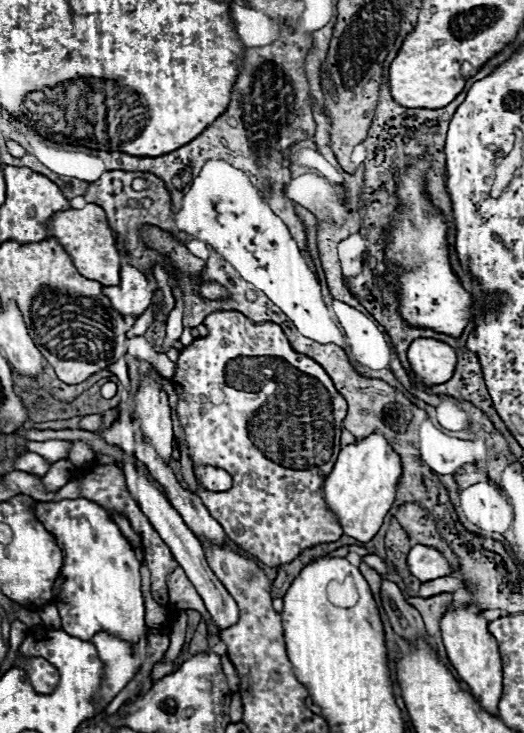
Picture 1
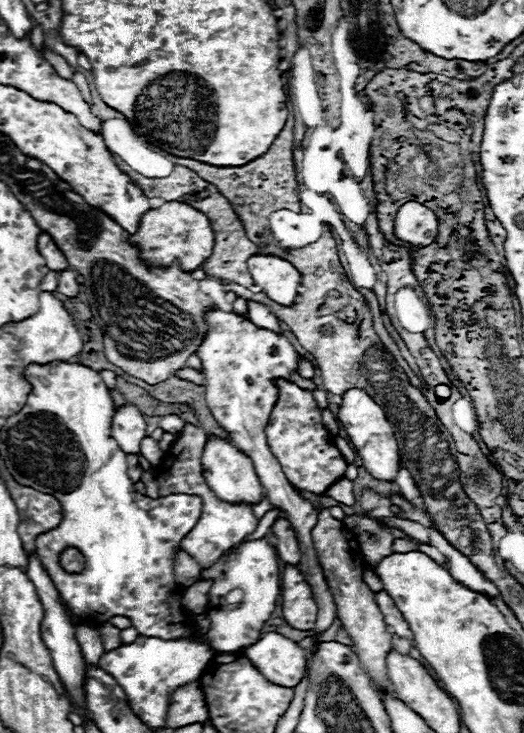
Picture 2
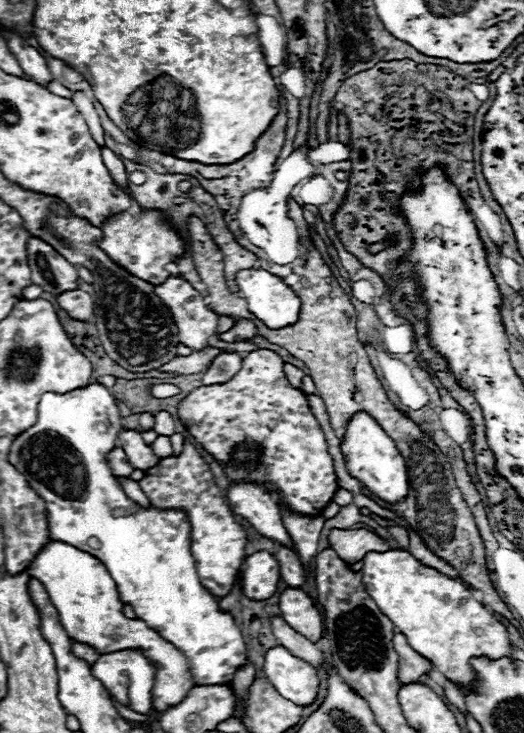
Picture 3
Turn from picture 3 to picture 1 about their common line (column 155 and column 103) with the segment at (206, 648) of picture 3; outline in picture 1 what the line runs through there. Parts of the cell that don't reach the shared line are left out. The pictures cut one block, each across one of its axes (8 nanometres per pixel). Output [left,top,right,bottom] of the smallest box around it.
[34,498,148,642]

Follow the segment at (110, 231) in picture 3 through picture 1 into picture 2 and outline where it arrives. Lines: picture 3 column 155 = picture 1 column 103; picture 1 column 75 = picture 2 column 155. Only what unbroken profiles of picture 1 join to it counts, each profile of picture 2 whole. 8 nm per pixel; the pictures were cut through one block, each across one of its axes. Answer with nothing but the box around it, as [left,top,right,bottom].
[130,202,214,272]

